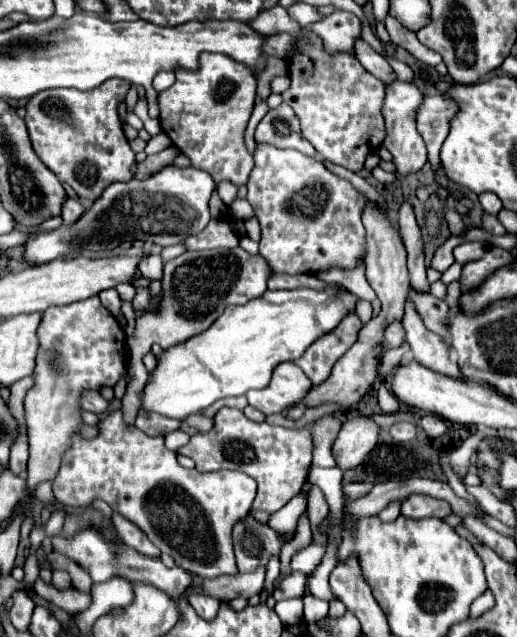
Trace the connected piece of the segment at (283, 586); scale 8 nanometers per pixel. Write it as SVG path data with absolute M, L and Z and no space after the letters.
M291 573L291 575L285 577L285 579L279 583L279 587L273 591L273 597L275 597L275 601L299 597L299 595L303 595L305 585L307 585L305 573Z

